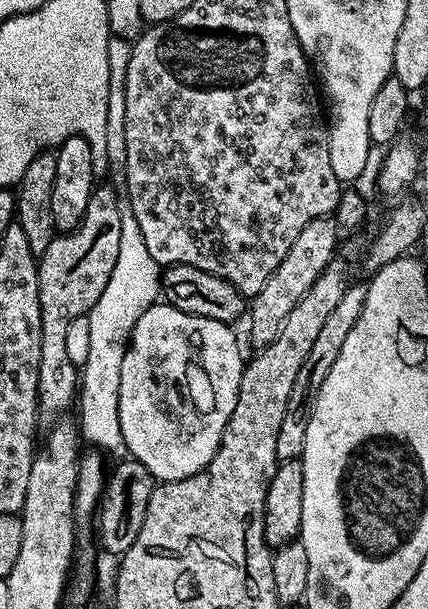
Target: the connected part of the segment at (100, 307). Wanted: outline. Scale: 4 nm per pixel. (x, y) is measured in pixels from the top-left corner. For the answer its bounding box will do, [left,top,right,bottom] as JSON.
[78,221,162,457]

